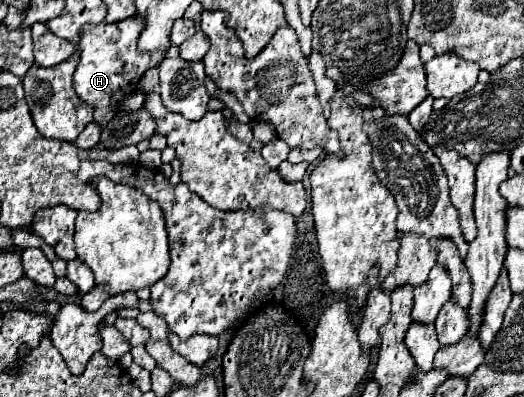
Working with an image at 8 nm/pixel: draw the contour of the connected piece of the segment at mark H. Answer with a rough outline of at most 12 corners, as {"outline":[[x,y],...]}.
{"outline":[[144,20],[84,24],[74,90],[106,126],[164,50]]}

